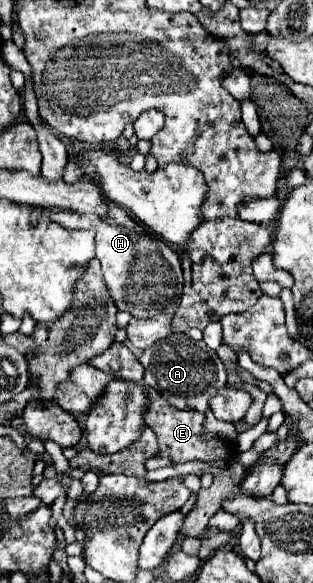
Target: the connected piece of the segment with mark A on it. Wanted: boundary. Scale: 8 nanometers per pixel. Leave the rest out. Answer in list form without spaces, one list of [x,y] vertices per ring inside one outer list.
[[[170,334],[162,342],[146,348],[140,364],[146,368],[144,382],[180,410],[196,410],[206,414],[210,410],[210,398],[226,386],[226,370],[216,352],[202,340],[190,340],[186,334]]]

